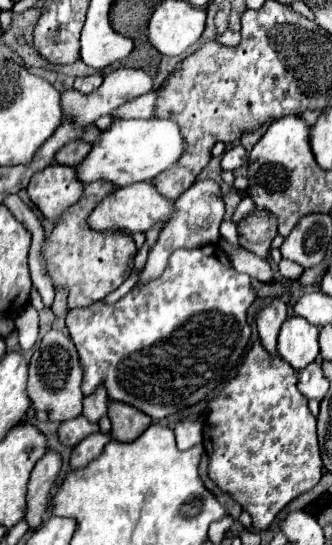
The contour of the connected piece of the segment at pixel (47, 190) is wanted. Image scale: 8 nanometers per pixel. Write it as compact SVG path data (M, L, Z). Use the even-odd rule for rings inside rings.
M50 164L32 176L28 184L28 196L40 208L44 218L54 222L66 208L80 200L82 188L84 184L76 178L74 168Z

